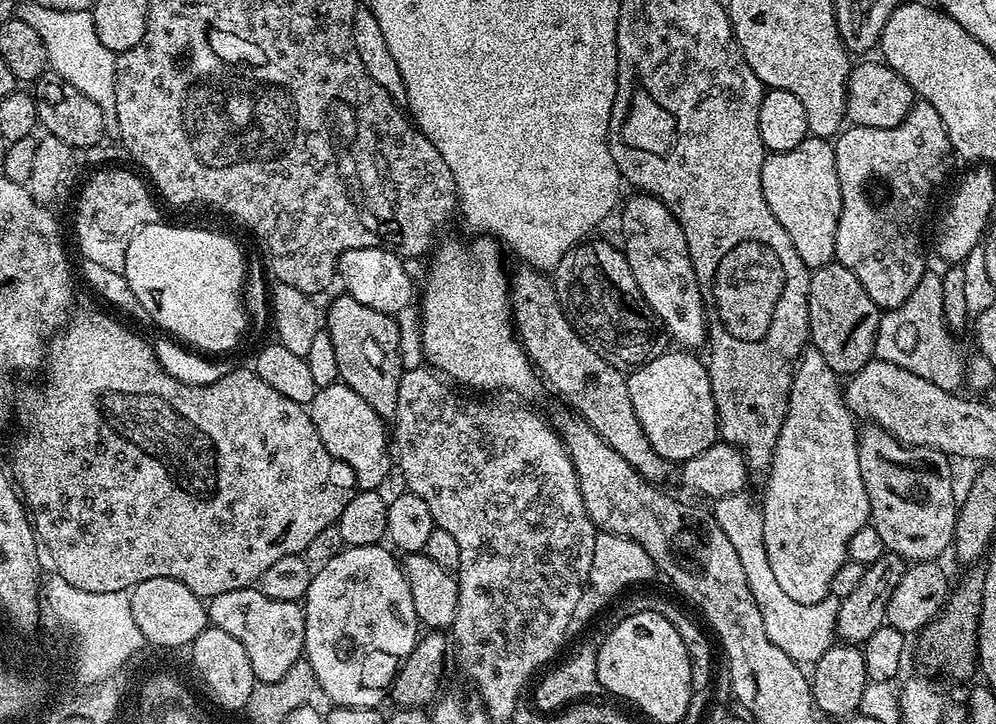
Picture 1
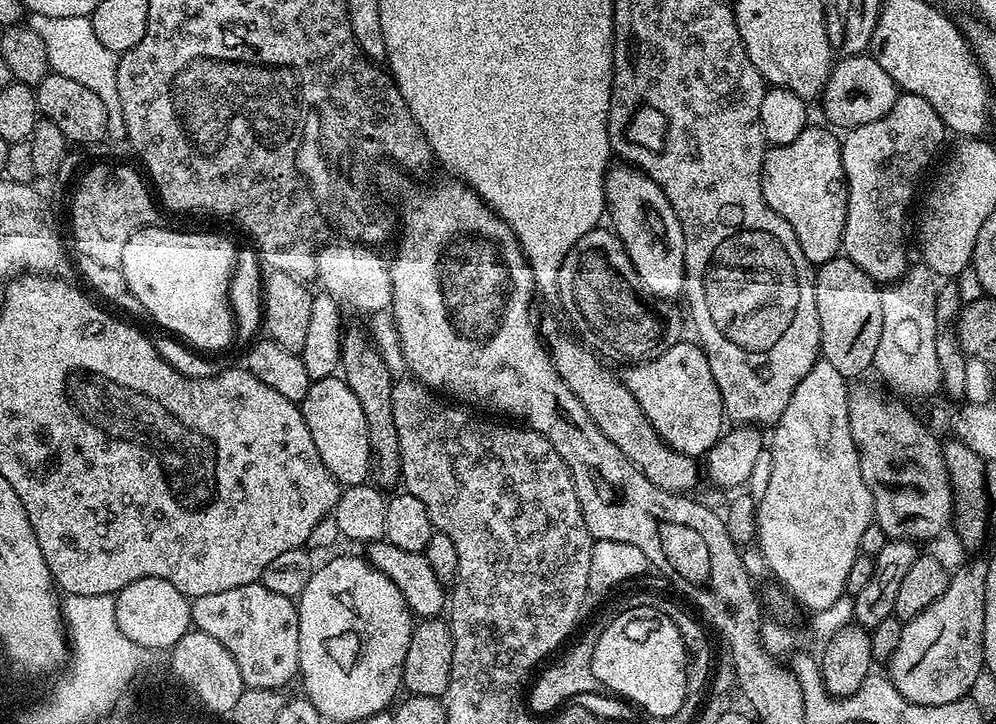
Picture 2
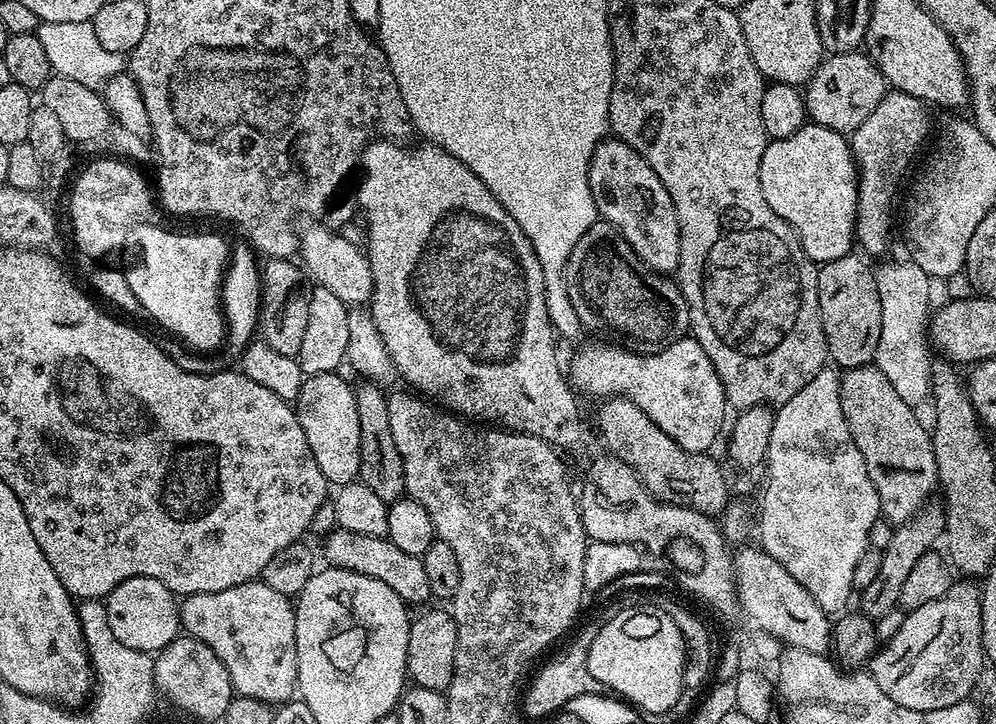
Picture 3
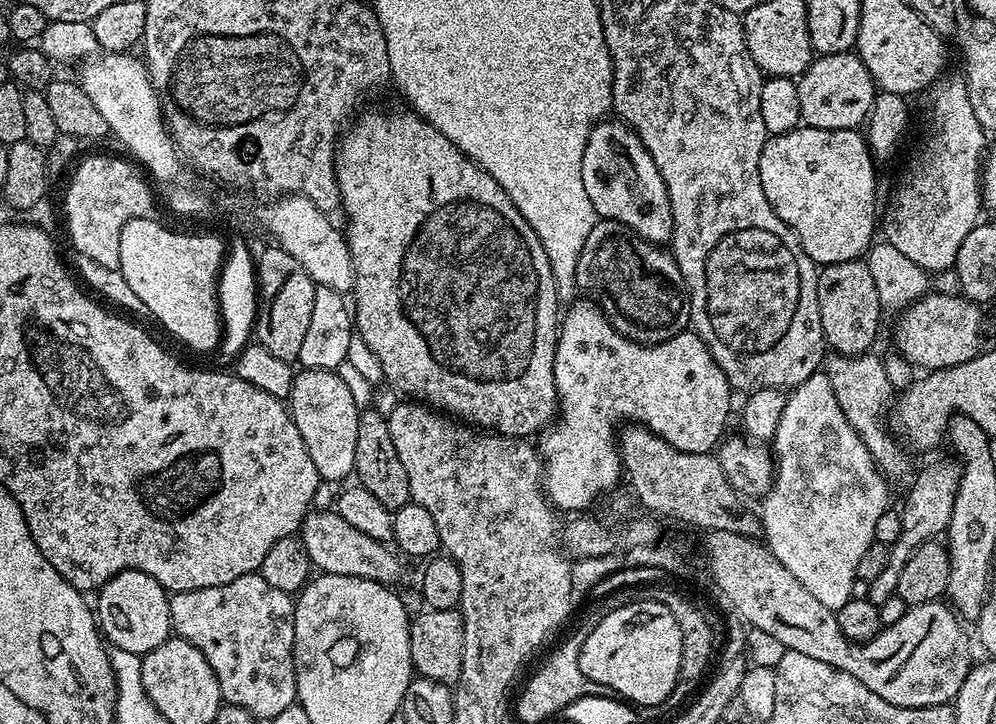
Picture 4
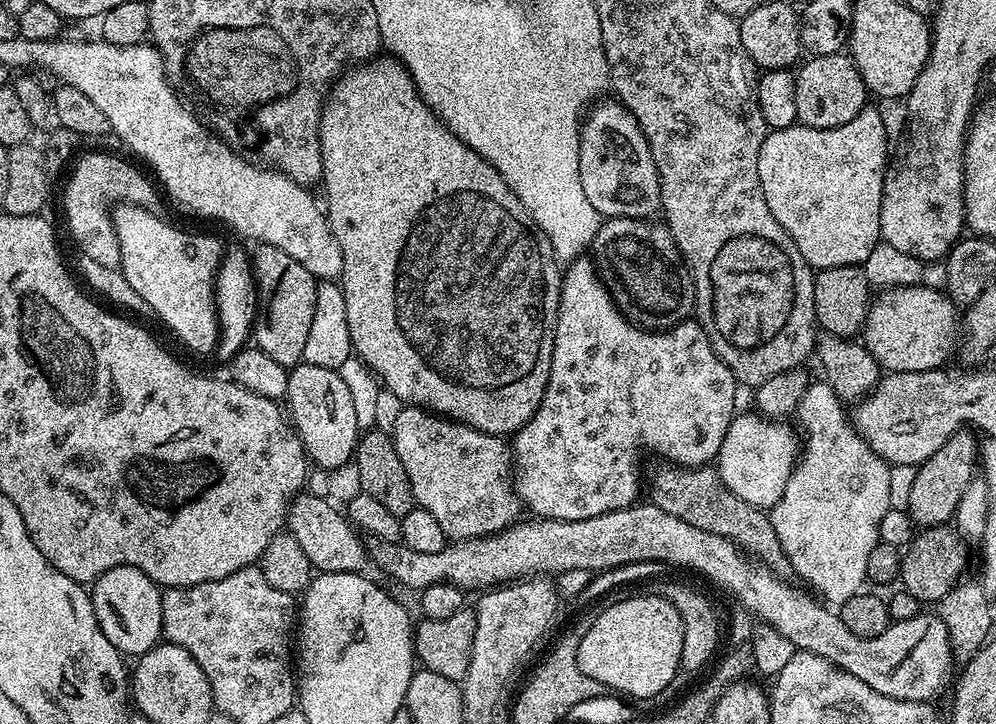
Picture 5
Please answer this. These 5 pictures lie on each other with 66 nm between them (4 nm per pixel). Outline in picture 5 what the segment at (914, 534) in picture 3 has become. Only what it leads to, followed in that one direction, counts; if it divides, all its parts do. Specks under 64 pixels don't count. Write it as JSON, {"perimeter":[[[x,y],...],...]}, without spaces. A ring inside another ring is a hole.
{"perimeter":[[[972,430],[955,432],[941,448],[926,462],[922,462],[916,469],[916,477],[910,488],[909,504],[906,511],[912,516],[912,523],[917,529],[938,528],[947,525],[956,515],[956,507],[966,493],[976,472],[976,436]]]}

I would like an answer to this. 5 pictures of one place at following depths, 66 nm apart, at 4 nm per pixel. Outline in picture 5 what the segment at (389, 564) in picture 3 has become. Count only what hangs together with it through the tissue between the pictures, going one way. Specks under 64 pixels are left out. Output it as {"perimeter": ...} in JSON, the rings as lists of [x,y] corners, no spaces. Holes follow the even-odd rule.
{"perimeter":[[[307,490],[300,493],[295,500],[292,501],[286,521],[287,535],[294,538],[294,542],[298,542],[298,546],[302,546],[302,550],[306,553],[306,558],[310,558],[313,569],[317,573],[322,572],[358,572],[363,573],[364,567],[369,567],[370,557],[361,533],[357,531],[351,520],[343,511],[340,512],[336,508],[337,505],[331,499],[323,496],[315,496]]]}

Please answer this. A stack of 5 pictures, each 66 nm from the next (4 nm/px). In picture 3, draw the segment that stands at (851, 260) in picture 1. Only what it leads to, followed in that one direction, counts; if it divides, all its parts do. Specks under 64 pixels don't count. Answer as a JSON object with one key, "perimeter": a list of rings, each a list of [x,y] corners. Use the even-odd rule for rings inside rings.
{"perimeter":[[[888,90],[885,91],[882,102],[874,106],[874,114],[870,114],[870,118],[866,118],[866,122],[862,122],[862,126],[858,126],[850,134],[852,156],[856,159],[858,169],[855,243],[859,251],[869,257],[880,256],[888,248],[896,187],[899,186],[900,179],[907,174],[912,159],[919,154],[920,147],[932,128],[928,112],[929,105],[914,98],[914,94]]]}

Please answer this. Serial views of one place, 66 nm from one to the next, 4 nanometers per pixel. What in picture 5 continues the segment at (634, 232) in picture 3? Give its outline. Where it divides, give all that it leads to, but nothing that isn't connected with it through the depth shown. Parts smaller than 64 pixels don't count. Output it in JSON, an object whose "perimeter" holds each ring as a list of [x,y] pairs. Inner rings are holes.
{"perimeter":[[[608,99],[600,102],[605,102],[605,104],[597,103],[587,113],[586,119],[580,125],[580,174],[586,197],[590,198],[590,202],[601,214],[613,212],[622,216],[637,218],[651,217],[661,211],[661,206],[660,179],[658,178],[658,170],[654,166],[654,158],[650,154],[650,146],[638,126],[634,114],[630,114],[630,110],[615,99]]]}

